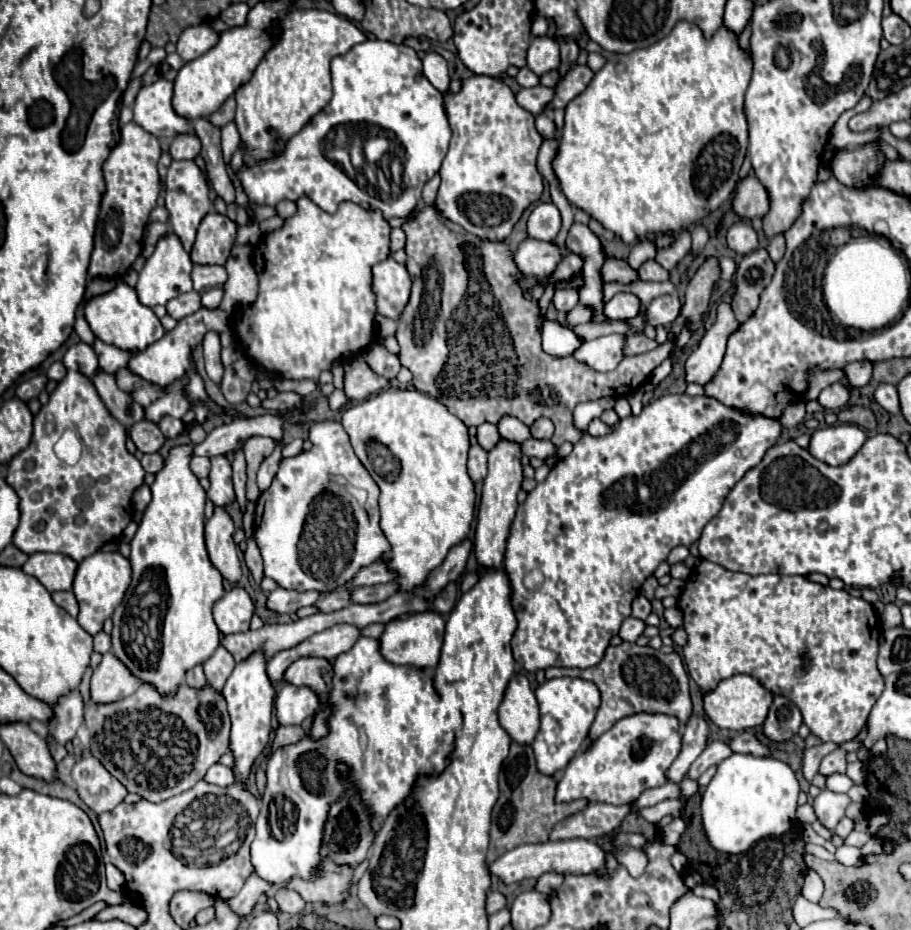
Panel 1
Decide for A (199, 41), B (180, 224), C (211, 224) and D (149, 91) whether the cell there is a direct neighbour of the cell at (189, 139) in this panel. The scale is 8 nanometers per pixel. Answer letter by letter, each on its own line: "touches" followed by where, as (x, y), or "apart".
A: apart
B: touches (183, 159)
C: apart
D: touches (180, 133)

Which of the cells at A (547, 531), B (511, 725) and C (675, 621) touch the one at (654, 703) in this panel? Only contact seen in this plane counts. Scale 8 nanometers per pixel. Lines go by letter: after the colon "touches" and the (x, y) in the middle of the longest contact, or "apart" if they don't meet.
A: touches (580, 667)
B: apart
C: apart

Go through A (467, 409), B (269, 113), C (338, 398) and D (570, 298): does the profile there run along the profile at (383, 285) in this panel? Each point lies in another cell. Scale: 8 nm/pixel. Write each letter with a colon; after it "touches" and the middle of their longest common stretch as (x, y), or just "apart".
A: touches (410, 289)
B: apart
C: apart
D: apart

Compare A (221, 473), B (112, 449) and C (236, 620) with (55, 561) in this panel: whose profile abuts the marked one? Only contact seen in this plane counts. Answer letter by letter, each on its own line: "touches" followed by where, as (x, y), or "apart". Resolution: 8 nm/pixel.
A: apart
B: touches (55, 552)
C: apart

